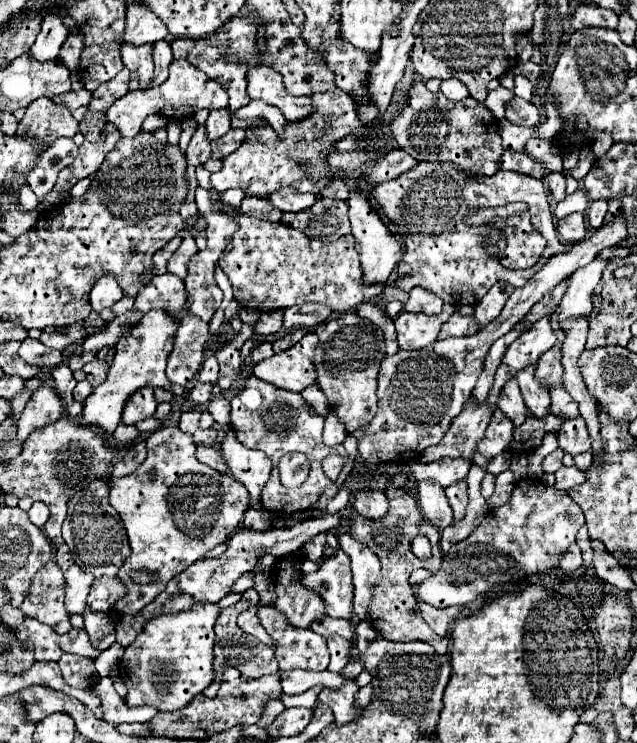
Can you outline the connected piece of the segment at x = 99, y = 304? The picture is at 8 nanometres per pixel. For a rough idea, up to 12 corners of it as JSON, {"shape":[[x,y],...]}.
{"shape":[[102,276],[90,292],[94,312],[124,294],[112,276]]}

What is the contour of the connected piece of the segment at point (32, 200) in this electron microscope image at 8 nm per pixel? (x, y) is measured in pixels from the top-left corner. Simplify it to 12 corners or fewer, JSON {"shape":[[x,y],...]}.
{"shape":[[28,184],[18,190],[26,210],[38,206],[36,194]]}

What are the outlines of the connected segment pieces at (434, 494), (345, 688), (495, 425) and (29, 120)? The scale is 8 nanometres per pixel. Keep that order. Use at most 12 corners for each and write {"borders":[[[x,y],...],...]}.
{"borders":[[[418,482],[424,516],[436,528],[454,524],[444,488]],[[354,680],[340,688],[324,688],[318,702],[334,710],[336,724],[360,716],[354,708],[358,686]],[[494,410],[478,452],[488,460],[508,448],[514,432],[512,420]],[[50,98],[32,102],[16,138],[74,138],[78,120]]]}

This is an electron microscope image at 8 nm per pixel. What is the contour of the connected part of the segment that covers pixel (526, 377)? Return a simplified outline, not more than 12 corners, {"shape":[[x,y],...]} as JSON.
{"shape":[[536,364],[516,374],[528,410],[536,418],[548,414],[548,386],[538,382]]}

